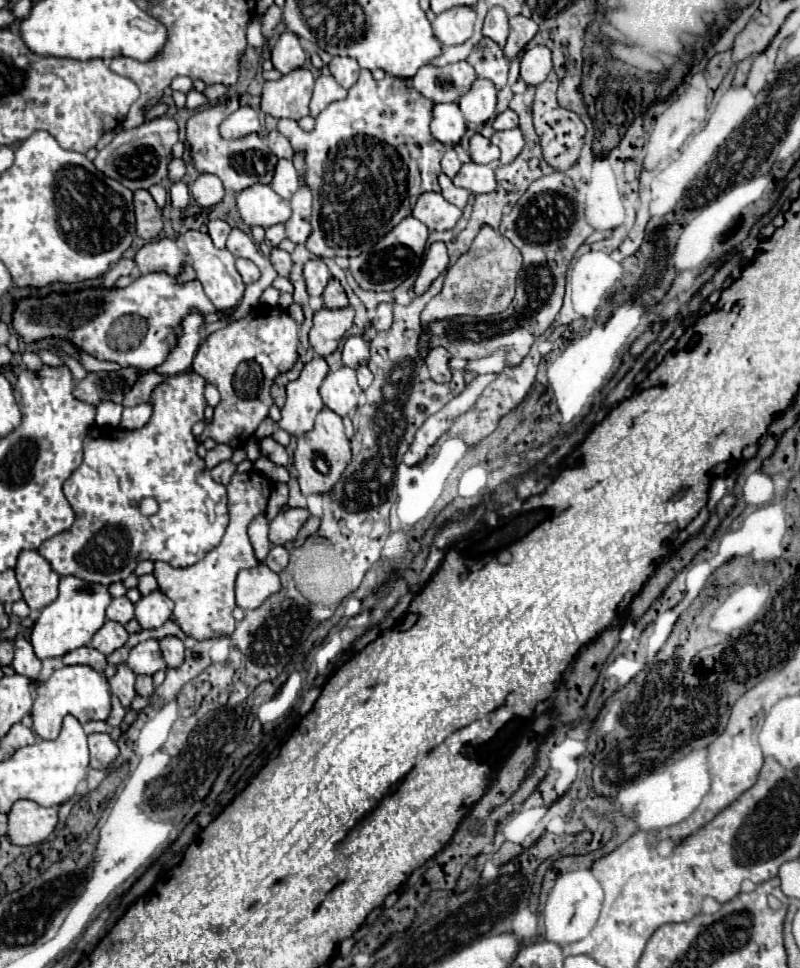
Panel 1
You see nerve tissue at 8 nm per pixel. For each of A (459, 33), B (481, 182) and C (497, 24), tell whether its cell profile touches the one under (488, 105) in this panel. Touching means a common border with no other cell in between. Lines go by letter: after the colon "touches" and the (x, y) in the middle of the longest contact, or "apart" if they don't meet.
A: apart
B: apart
C: apart

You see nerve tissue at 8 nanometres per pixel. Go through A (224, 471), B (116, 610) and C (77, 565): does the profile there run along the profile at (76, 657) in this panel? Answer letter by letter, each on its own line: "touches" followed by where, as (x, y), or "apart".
A: apart
B: apart
C: apart

